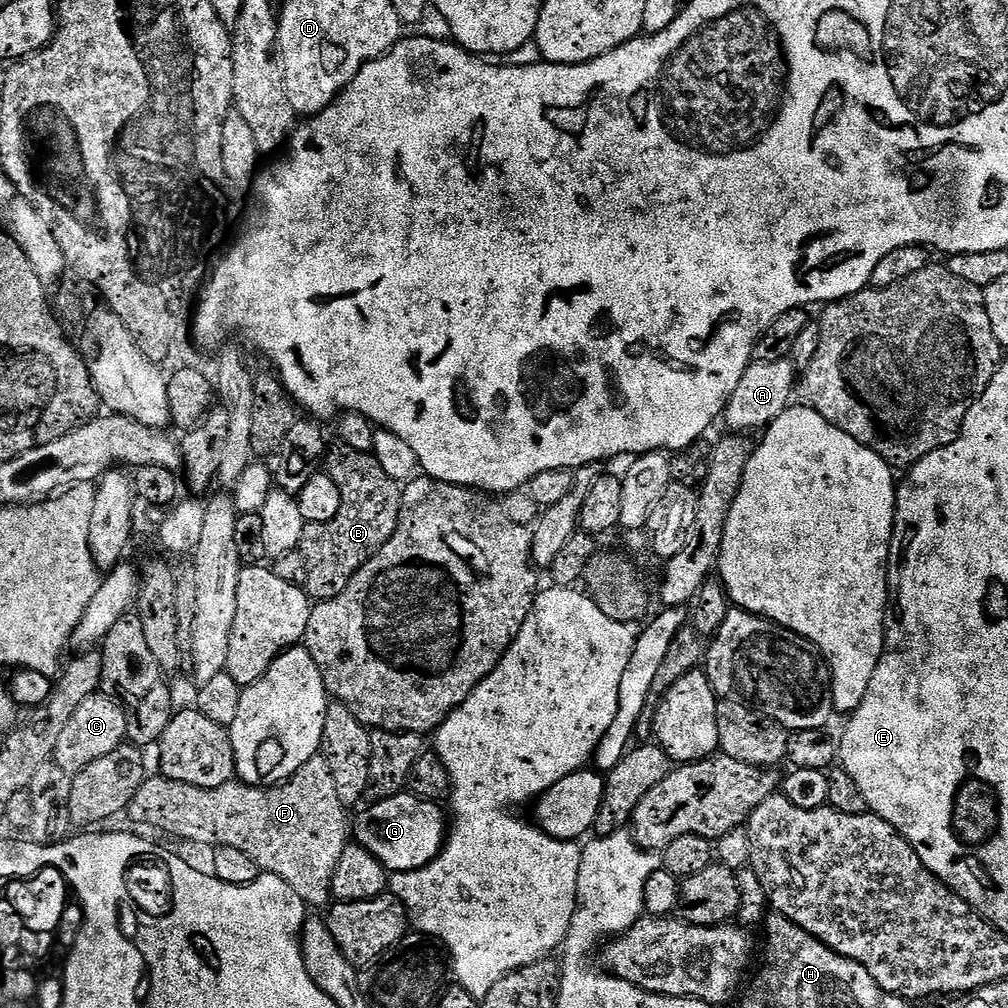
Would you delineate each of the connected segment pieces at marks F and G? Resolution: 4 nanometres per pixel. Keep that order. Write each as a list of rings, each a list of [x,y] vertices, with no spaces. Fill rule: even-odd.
[[[317,754],[306,766],[302,766],[302,770],[298,770],[298,774],[294,774],[283,784],[275,784],[272,788],[255,788],[243,782],[229,782],[217,788],[203,788],[202,786],[186,786],[186,782],[174,782],[163,774],[155,775],[149,775],[142,782],[138,794],[134,794],[126,813],[127,819],[132,819],[136,824],[149,824],[150,827],[157,828],[158,831],[165,832],[168,836],[177,836],[180,840],[189,840],[192,844],[208,844],[209,849],[221,848],[222,846],[238,846],[238,850],[242,850],[242,854],[254,858],[254,862],[259,866],[261,873],[269,872],[282,878],[282,882],[291,886],[294,894],[302,897],[305,905],[312,906],[312,904],[324,903],[327,905],[329,903],[336,867],[350,843],[350,824],[348,828],[348,816],[344,813],[347,812],[346,805],[342,802],[342,798],[338,798],[338,786],[334,786],[334,774],[330,774],[330,766],[323,755]]]
[[[403,792],[394,796],[387,796],[375,801],[376,803],[370,810],[363,812],[358,826],[354,828],[355,841],[361,848],[367,850],[372,856],[382,862],[389,873],[393,872],[413,872],[416,869],[426,867],[431,861],[439,856],[444,841],[447,839],[448,818],[444,814],[439,803],[428,801],[411,792]]]

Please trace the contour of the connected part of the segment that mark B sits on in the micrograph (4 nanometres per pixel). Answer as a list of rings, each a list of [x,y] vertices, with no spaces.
[[[325,460],[324,464],[336,464],[336,472],[327,473],[334,479],[343,494],[342,510],[330,522],[305,525],[303,538],[300,540],[300,551],[307,562],[308,576],[304,585],[311,599],[315,601],[329,600],[345,592],[354,574],[358,572],[379,549],[393,536],[398,528],[398,518],[401,516],[401,483],[396,482],[382,470],[382,466],[372,472],[364,472],[364,468],[356,468],[356,472],[348,472],[348,464],[360,464],[360,460]]]

